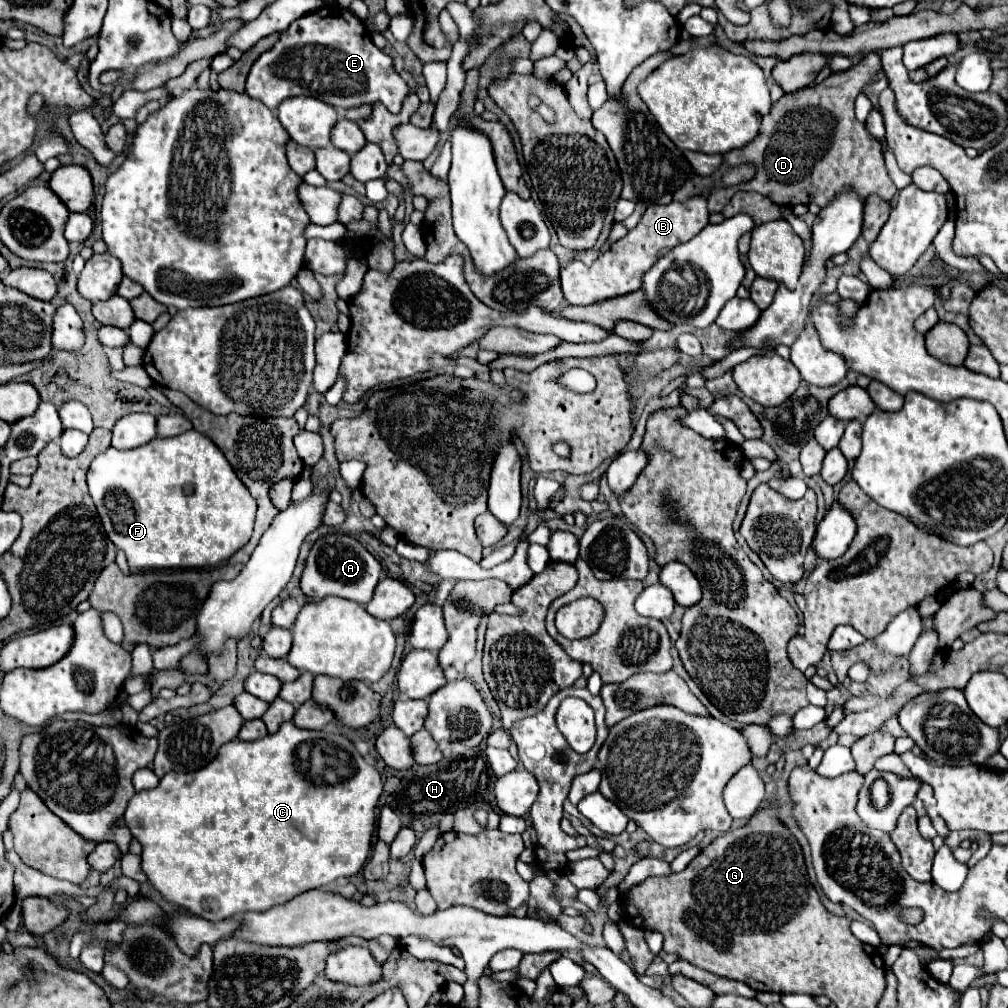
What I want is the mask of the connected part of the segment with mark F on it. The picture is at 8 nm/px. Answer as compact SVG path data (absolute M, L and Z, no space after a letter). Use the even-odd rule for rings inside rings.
M187 430L175 438L153 438L149 444L127 452L109 448L91 462L87 484L109 540L125 552L133 572L217 566L247 544L253 532L255 498L243 488L219 448L197 430Z

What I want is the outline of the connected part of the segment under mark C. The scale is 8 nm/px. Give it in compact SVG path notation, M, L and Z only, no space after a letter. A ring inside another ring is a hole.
M283 722L275 734L267 734L261 740L255 740L255 742L231 740L229 744L223 744L223 748L219 748L219 754L197 772L165 774L155 788L137 792L129 800L129 806L123 814L123 818L125 818L125 824L131 830L131 834L143 846L141 870L145 872L149 882L159 890L159 894L167 902L171 902L199 918L215 922L215 920L225 920L225 918L231 918L231 916L243 914L243 912L265 912L273 906L293 900L301 892L307 892L307 890L319 888L319 886L327 886L329 882L333 882L339 876L357 874L363 868L363 864L371 852L371 838L375 831L375 806L377 806L381 792L383 792L383 780L381 780L377 768L367 764L365 758L355 750L355 746L345 736L315 732L315 730L301 730L301 728L295 728L293 722Z

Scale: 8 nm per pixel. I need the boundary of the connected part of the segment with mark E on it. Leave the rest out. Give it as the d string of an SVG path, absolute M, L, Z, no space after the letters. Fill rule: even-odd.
M325 4L323 8L297 18L281 34L277 44L257 58L247 76L245 92L253 100L263 102L269 110L275 110L291 96L313 96L337 110L381 102L389 112L397 114L407 96L407 84L393 70L391 58L373 44L365 24L351 10L339 8L339 4ZM307 60L313 64L311 80L307 80L301 70Z

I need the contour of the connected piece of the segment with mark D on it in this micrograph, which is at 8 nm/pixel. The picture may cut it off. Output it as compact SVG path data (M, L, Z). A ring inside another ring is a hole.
M871 52L861 58L859 64L849 70L833 72L821 84L807 86L799 92L785 94L777 104L771 106L771 112L763 118L759 134L739 150L731 150L723 156L721 168L707 176L695 180L695 184L683 184L679 192L673 194L673 200L685 202L693 196L701 196L703 188L707 192L709 214L721 212L731 196L739 190L753 190L775 204L795 206L795 204L817 204L821 208L829 206L835 196L847 188L851 188L863 200L867 196L879 196L883 200L891 200L897 192L895 184L887 176L881 144L875 144L871 136L867 136L865 124L855 118L853 102L863 92L863 88L875 80L881 70L879 52ZM741 164L753 164L755 176L737 186L719 186L721 178Z

